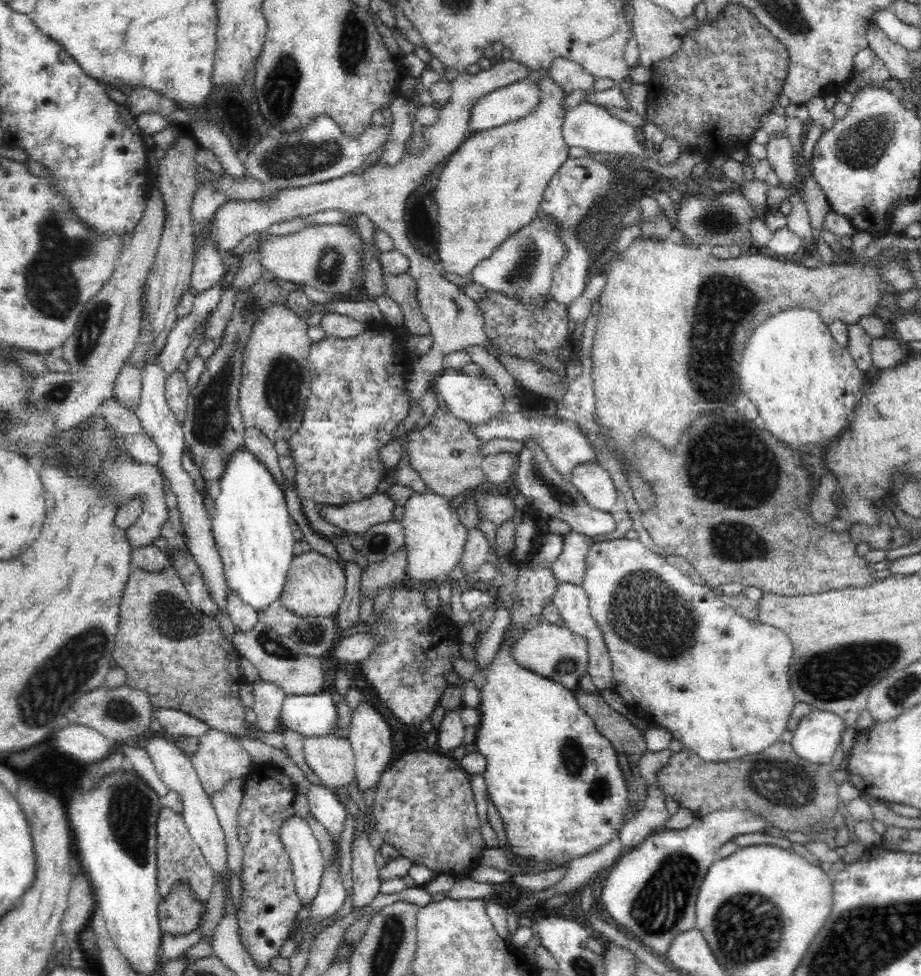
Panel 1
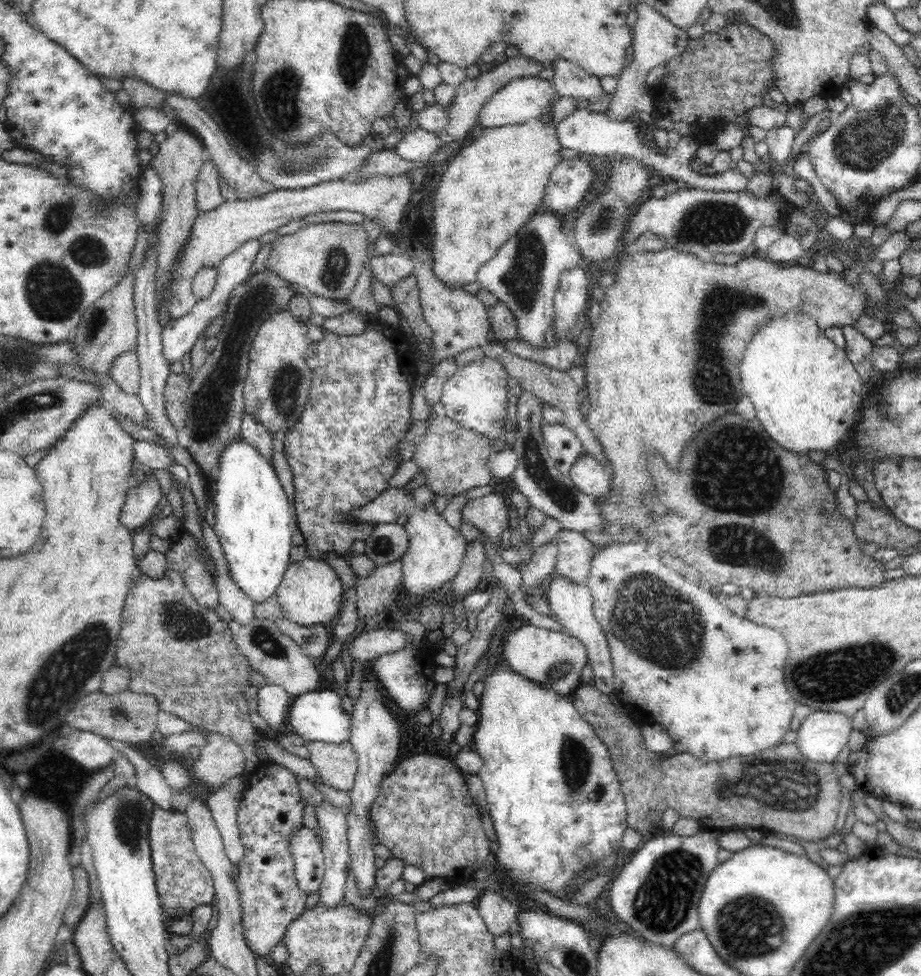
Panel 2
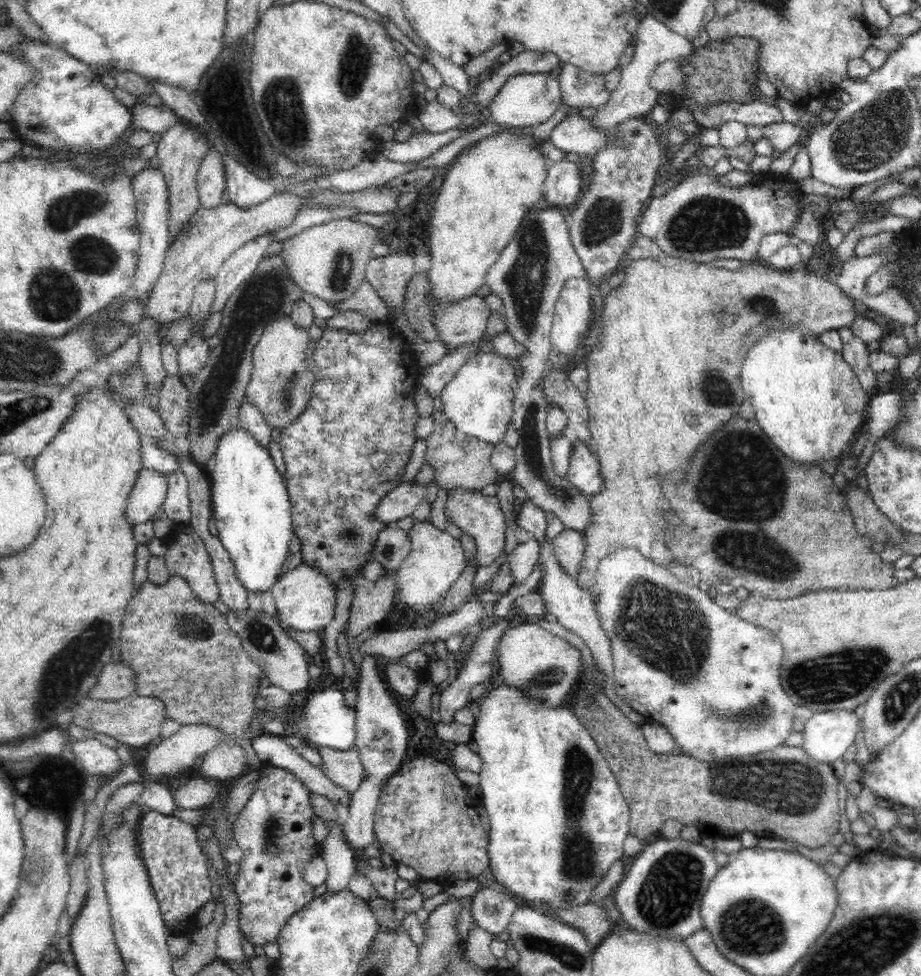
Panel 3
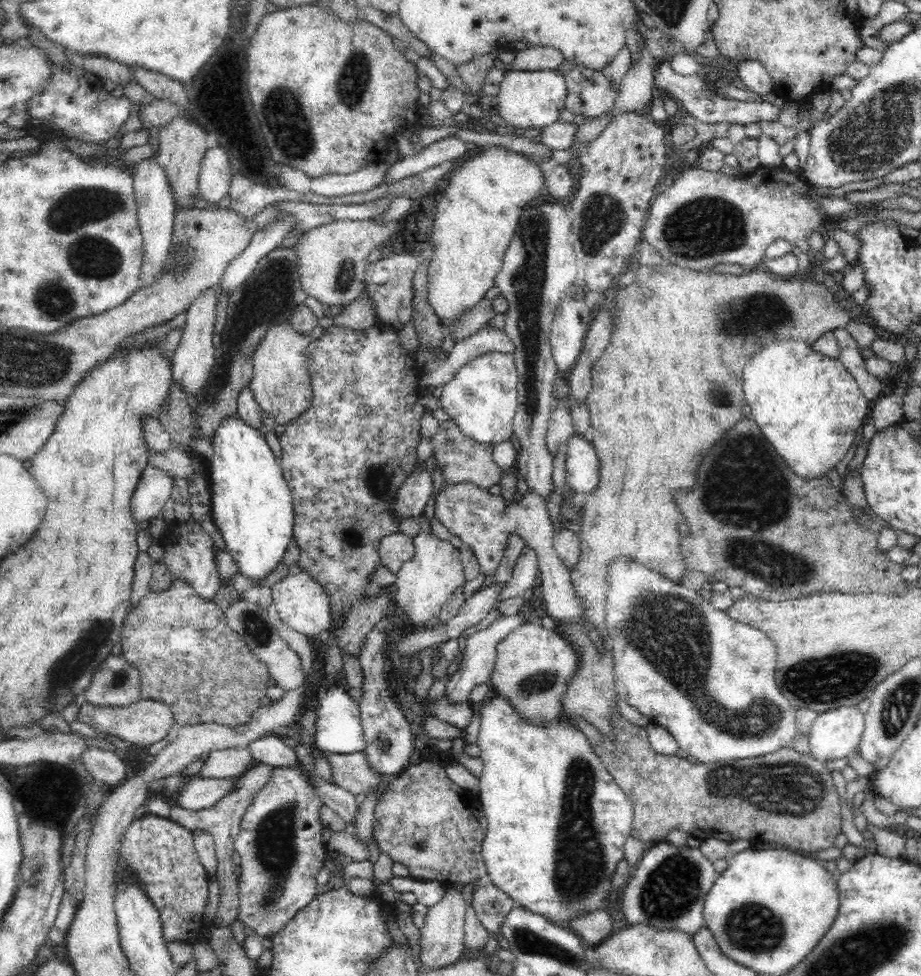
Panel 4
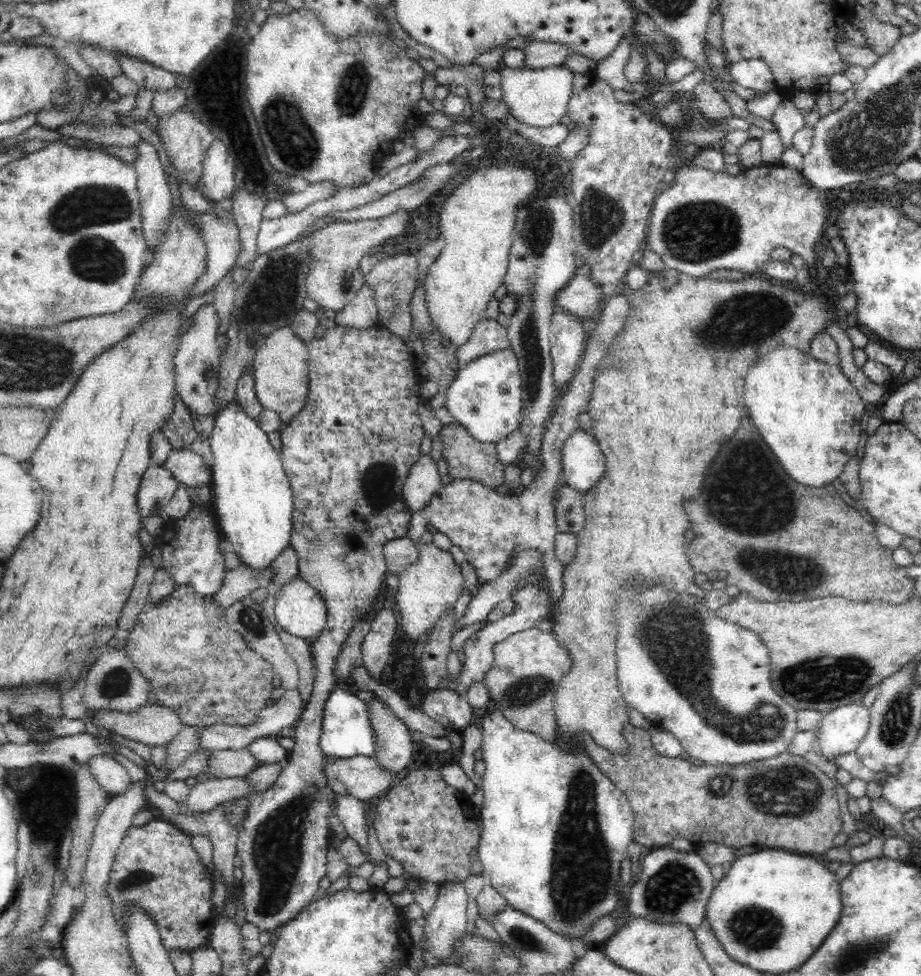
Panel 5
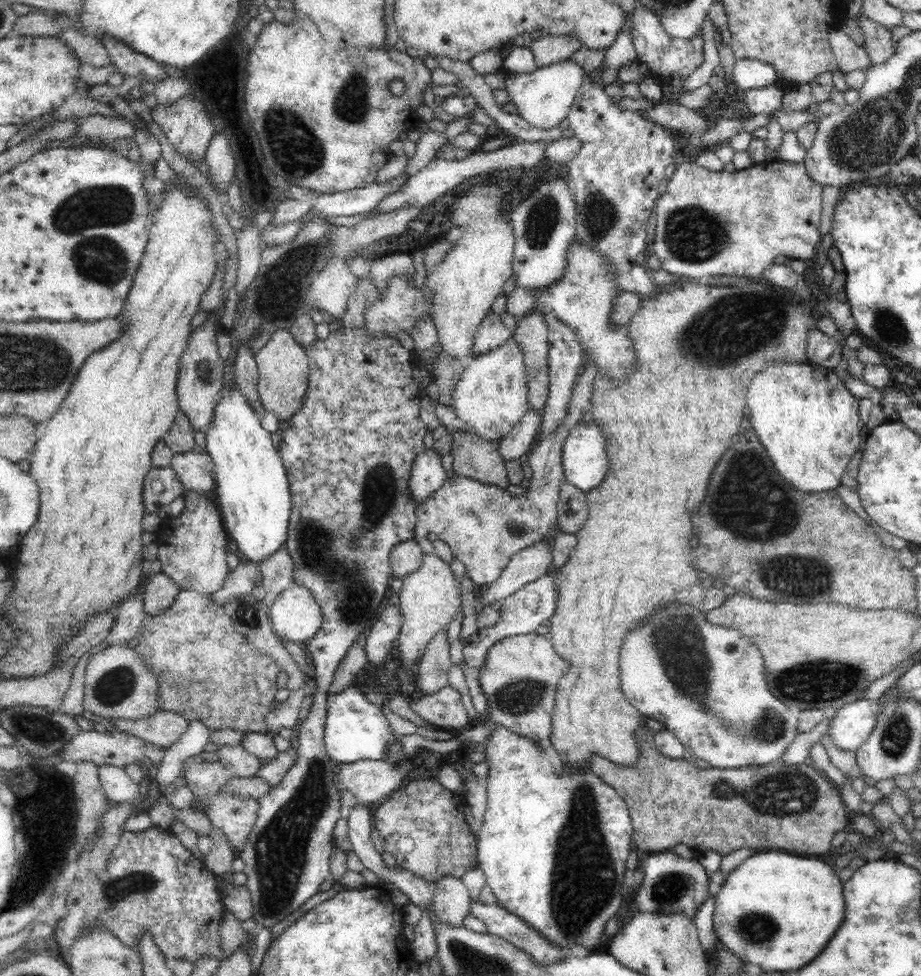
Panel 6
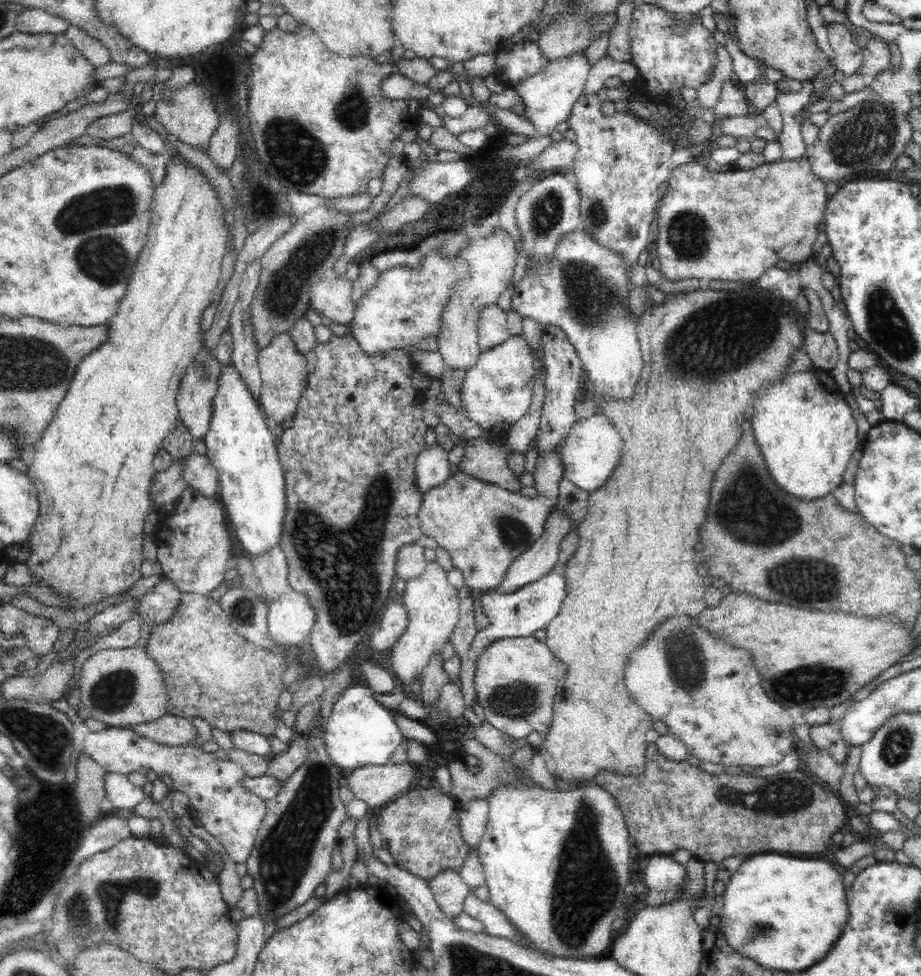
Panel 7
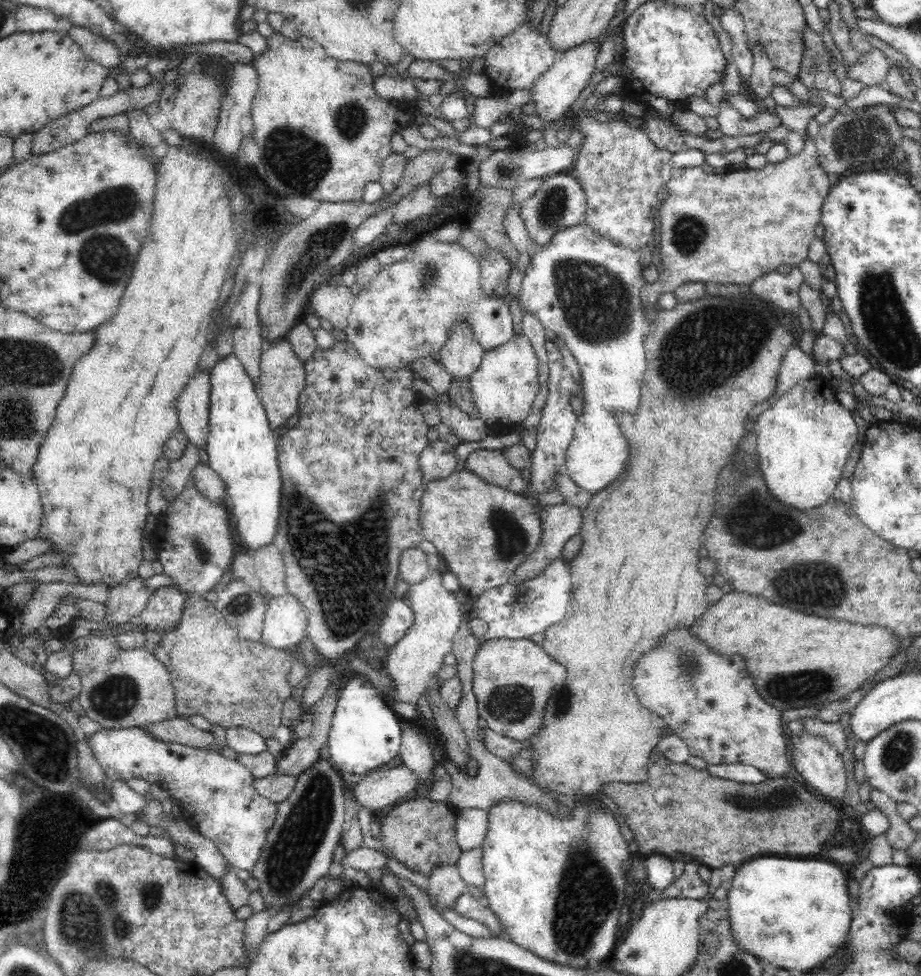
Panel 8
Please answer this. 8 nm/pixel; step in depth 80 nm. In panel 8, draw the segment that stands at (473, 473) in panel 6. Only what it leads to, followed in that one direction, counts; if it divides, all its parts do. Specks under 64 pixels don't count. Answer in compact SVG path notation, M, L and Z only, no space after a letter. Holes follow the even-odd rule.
M476 450L465 460L465 468L482 477L482 480L500 488L521 494L527 482L521 471L514 468L506 458L504 451Z

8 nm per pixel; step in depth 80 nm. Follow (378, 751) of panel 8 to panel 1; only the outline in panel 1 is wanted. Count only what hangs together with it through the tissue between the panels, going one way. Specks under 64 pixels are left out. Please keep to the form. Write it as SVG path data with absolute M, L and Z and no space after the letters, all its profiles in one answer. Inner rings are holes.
M320 691L314 694L302 696L285 696L283 700L281 718L289 729L295 730L306 737L338 737L335 733L338 729L337 703L328 692Z

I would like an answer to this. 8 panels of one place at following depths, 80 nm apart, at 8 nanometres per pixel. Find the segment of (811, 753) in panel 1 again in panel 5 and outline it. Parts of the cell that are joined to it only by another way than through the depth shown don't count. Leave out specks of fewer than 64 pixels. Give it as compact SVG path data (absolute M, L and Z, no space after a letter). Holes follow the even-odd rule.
M861 701L831 710L818 724L816 752L831 760L855 752L869 729L869 708Z

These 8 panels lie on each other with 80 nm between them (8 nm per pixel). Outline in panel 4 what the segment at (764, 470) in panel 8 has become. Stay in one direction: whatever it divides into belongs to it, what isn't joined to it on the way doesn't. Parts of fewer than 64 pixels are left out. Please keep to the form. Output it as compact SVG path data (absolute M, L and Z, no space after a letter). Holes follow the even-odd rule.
M780 339L777 341L772 341L771 343L766 343L760 350L745 364L743 372L743 391L745 395L745 403L752 409L751 415L752 420L758 426L760 426L760 431L762 435L776 448L776 452L784 458L784 462L788 464L788 468L802 476L806 479L820 479L826 480L827 475L836 470L836 465L846 456L848 450L850 450L855 444L858 431L866 424L866 413L868 412L868 403L862 391L859 390L855 379L851 376L850 373L846 372L844 365L840 362L839 359L828 358L820 353L817 353L812 349L812 347L802 343L799 340L789 340L785 341Z

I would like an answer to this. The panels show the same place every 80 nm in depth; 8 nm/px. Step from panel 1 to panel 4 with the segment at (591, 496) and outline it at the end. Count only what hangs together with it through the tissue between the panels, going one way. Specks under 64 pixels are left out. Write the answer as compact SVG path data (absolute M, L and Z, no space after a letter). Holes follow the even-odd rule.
M574 434L566 442L565 465L567 487L578 493L589 494L599 482L601 464L590 437Z

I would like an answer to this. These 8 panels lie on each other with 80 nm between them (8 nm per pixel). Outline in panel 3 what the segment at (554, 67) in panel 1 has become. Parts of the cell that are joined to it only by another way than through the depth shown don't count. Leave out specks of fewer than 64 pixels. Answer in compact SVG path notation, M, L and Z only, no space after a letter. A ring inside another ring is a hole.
M561 62L560 81L563 103L571 109L593 108L595 112L603 107L611 92L606 89L604 74L594 74L570 63Z

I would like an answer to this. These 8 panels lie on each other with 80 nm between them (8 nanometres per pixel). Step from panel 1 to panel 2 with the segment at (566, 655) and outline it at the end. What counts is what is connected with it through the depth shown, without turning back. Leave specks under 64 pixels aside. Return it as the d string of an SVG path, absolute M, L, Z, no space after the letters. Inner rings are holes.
M524 623L504 638L502 658L512 669L512 673L522 675L526 679L558 693L570 696L581 684L581 672L586 664L587 651L581 642L569 634L538 628Z

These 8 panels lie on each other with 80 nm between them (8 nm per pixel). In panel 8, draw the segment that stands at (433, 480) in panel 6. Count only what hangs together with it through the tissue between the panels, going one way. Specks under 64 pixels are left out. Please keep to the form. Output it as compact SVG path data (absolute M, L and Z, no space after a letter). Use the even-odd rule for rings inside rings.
M436 440L419 456L420 468L425 477L426 484L430 480L438 480L450 476L456 471L458 459L456 458L455 448L442 440Z

